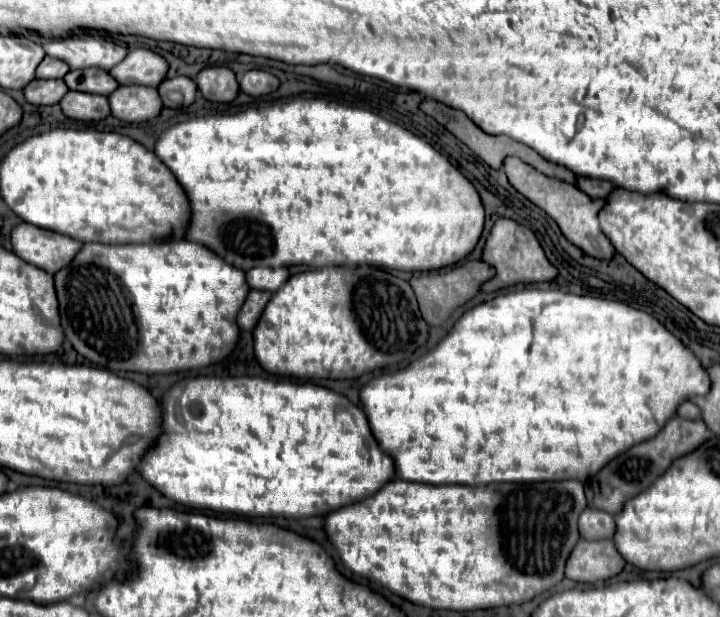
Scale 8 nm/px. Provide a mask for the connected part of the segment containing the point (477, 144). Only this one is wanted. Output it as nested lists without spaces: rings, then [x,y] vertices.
[[[424,99],[424,101],[420,103],[420,109],[422,109],[426,115],[434,117],[440,125],[444,125],[452,135],[456,135],[464,145],[468,145],[468,147],[470,147],[470,149],[472,149],[482,161],[486,161],[492,169],[500,169],[504,157],[508,157],[508,155],[516,155],[516,157],[520,157],[524,163],[528,163],[528,165],[536,167],[538,171],[542,171],[544,175],[558,177],[558,179],[564,179],[564,181],[568,181],[568,183],[576,183],[576,175],[574,175],[572,171],[568,171],[568,169],[564,169],[564,167],[560,167],[560,165],[556,165],[556,163],[546,161],[546,159],[544,159],[542,155],[538,155],[534,149],[524,147],[522,143],[516,143],[514,139],[508,139],[506,135],[488,135],[488,133],[484,133],[476,123],[472,123],[472,121],[470,121],[462,111],[458,111],[458,109],[446,107],[446,105],[442,105],[442,103],[434,101],[434,99]]]

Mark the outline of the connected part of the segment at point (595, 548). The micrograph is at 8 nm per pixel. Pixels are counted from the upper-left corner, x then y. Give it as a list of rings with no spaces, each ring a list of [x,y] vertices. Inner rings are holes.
[[[580,539],[566,563],[566,577],[580,583],[608,581],[622,573],[624,565],[626,561],[616,551],[612,539],[602,541]]]

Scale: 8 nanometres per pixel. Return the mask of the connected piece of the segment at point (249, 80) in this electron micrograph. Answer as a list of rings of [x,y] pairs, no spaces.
[[[248,71],[242,79],[240,79],[240,89],[252,97],[262,97],[268,95],[272,91],[276,91],[280,87],[280,81],[266,71]]]

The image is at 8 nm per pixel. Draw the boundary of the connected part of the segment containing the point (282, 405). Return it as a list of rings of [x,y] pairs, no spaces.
[[[192,377],[192,379],[184,379],[180,381],[176,387],[172,387],[164,397],[162,397],[162,407],[164,407],[164,433],[160,435],[158,443],[146,453],[146,459],[140,463],[138,471],[140,475],[152,483],[158,491],[162,491],[166,497],[188,505],[188,507],[196,507],[196,509],[212,509],[212,511],[220,511],[220,513],[242,513],[242,515],[250,515],[250,517],[312,517],[312,515],[328,515],[328,511],[336,511],[336,507],[344,507],[348,503],[354,503],[356,499],[364,499],[364,495],[372,495],[372,491],[380,491],[380,487],[384,483],[390,483],[394,479],[392,475],[392,461],[388,459],[388,455],[384,455],[384,451],[380,451],[380,445],[376,443],[376,439],[372,439],[372,431],[368,431],[368,419],[364,419],[364,409],[358,405],[352,405],[344,395],[338,395],[326,387],[314,385],[314,383],[302,383],[302,381],[272,381],[272,379],[262,379],[262,377]]]

